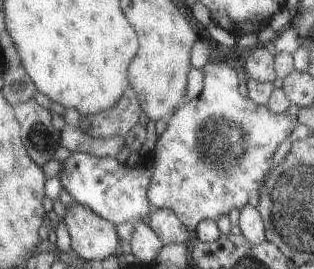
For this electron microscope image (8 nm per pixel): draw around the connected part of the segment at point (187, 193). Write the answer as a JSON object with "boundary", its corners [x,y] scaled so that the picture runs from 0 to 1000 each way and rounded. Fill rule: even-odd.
{"boundary":[[[669,227],[656,234],[640,260],[646,275],[643,331],[624,361],[596,368],[580,394],[567,398],[567,409],[554,413],[554,424],[535,431],[525,446],[532,454],[529,476],[506,506],[500,506],[487,558],[487,602],[497,606],[497,625],[490,625],[484,639],[484,662],[471,699],[478,766],[497,777],[516,770],[538,773],[573,814],[573,825],[596,848],[596,855],[608,862],[618,862],[624,840],[643,818],[669,814],[688,822],[707,796],[720,796],[732,773],[761,781],[764,770],[774,770],[787,755],[783,743],[790,743],[790,721],[796,721],[803,706],[822,706],[834,654],[841,654],[847,632],[860,625],[860,610],[866,610],[860,587],[866,587],[879,543],[924,498],[924,483],[943,468],[946,450],[943,435],[917,439],[911,416],[904,416],[904,439],[898,439],[898,420],[866,424],[866,416],[854,416],[847,390],[796,387],[799,372],[790,361],[777,364],[777,357],[764,357],[758,335],[752,335],[752,320],[758,320],[758,283],[752,283],[745,257],[732,253],[726,242]]]}

